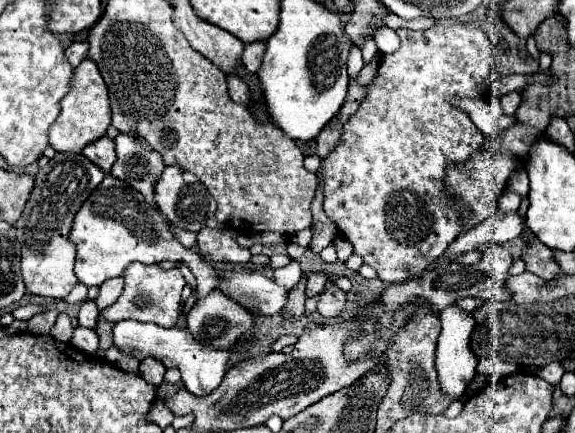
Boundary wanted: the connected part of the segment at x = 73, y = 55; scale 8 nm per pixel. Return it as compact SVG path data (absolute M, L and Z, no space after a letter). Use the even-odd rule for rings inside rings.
M72 43L68 49L66 49L66 59L70 61L70 65L78 67L82 59L86 59L88 55L88 43Z

